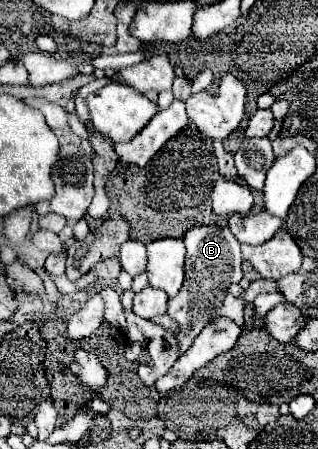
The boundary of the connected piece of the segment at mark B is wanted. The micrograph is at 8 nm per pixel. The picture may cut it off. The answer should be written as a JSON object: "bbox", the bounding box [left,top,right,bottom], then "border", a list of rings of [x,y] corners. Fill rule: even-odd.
{"bbox":[167,226,241,354],"border":[[[195,226],[185,238],[187,258],[185,258],[185,282],[175,298],[169,300],[167,314],[179,324],[175,338],[179,338],[179,354],[191,346],[203,326],[211,320],[211,316],[223,306],[223,300],[229,292],[231,284],[239,284],[241,274],[241,248],[229,228],[219,226]]]}

